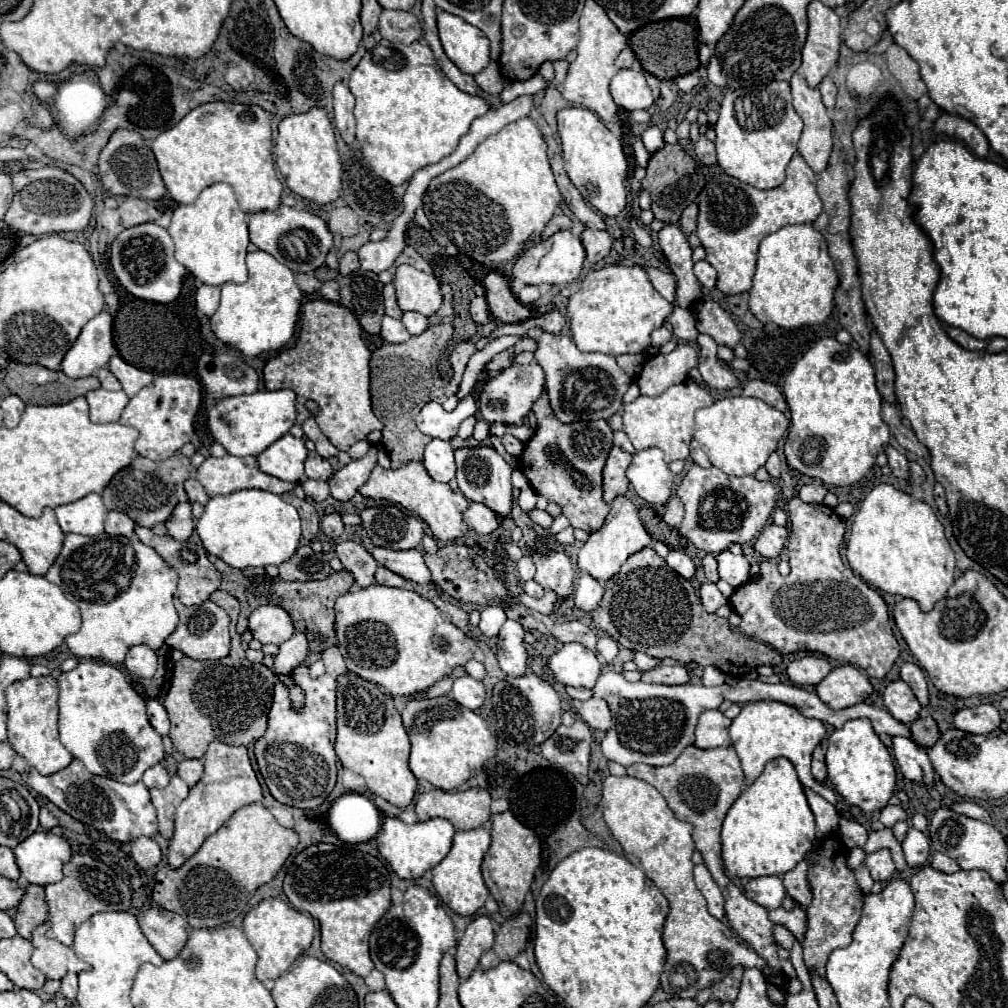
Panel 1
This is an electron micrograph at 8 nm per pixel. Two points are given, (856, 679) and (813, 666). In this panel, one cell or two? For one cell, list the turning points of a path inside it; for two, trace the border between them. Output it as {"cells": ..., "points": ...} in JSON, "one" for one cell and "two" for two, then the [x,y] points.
{"cells":"two","points":[[814,688],[825,677],[827,677],[827,675],[832,671],[834,665]]}

